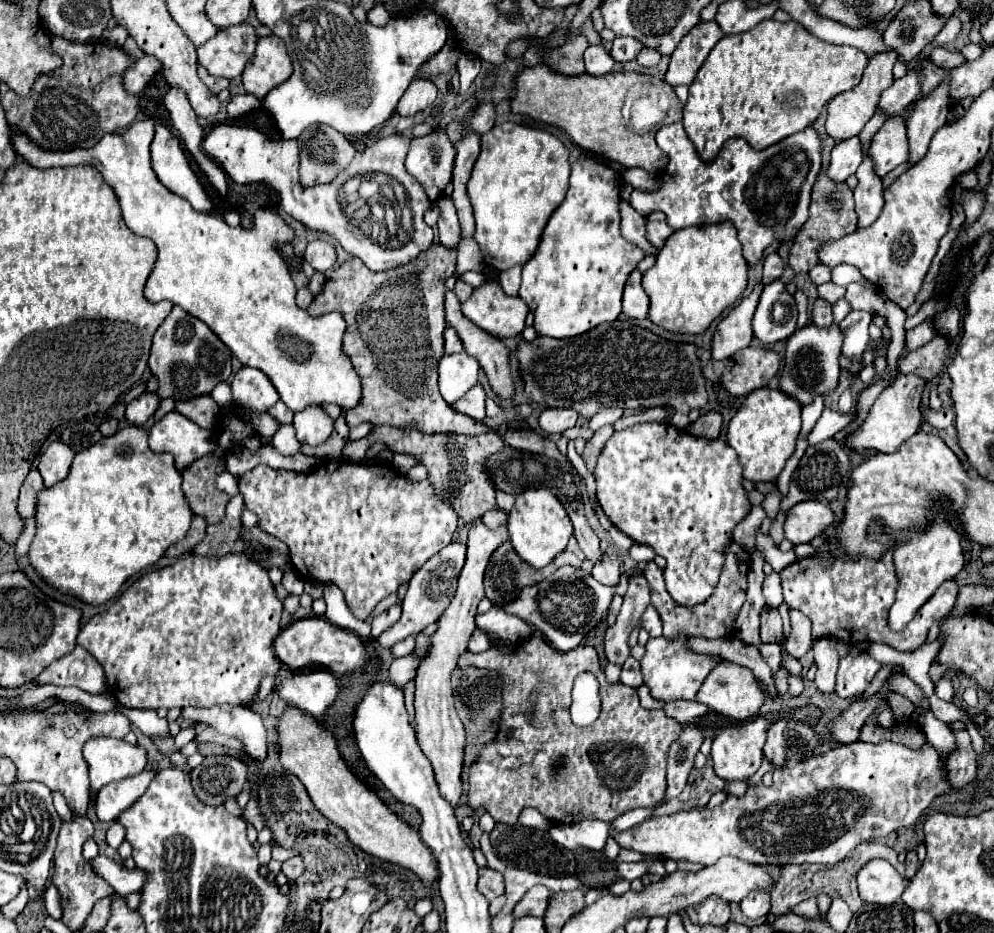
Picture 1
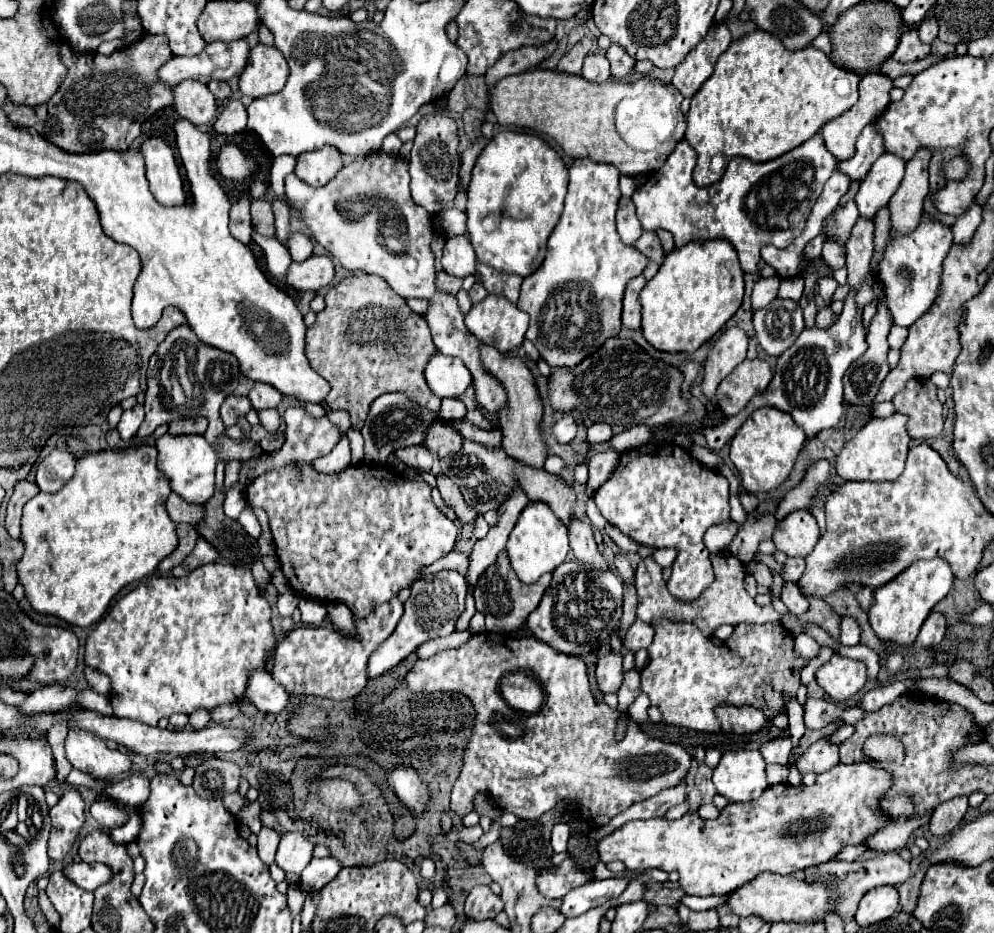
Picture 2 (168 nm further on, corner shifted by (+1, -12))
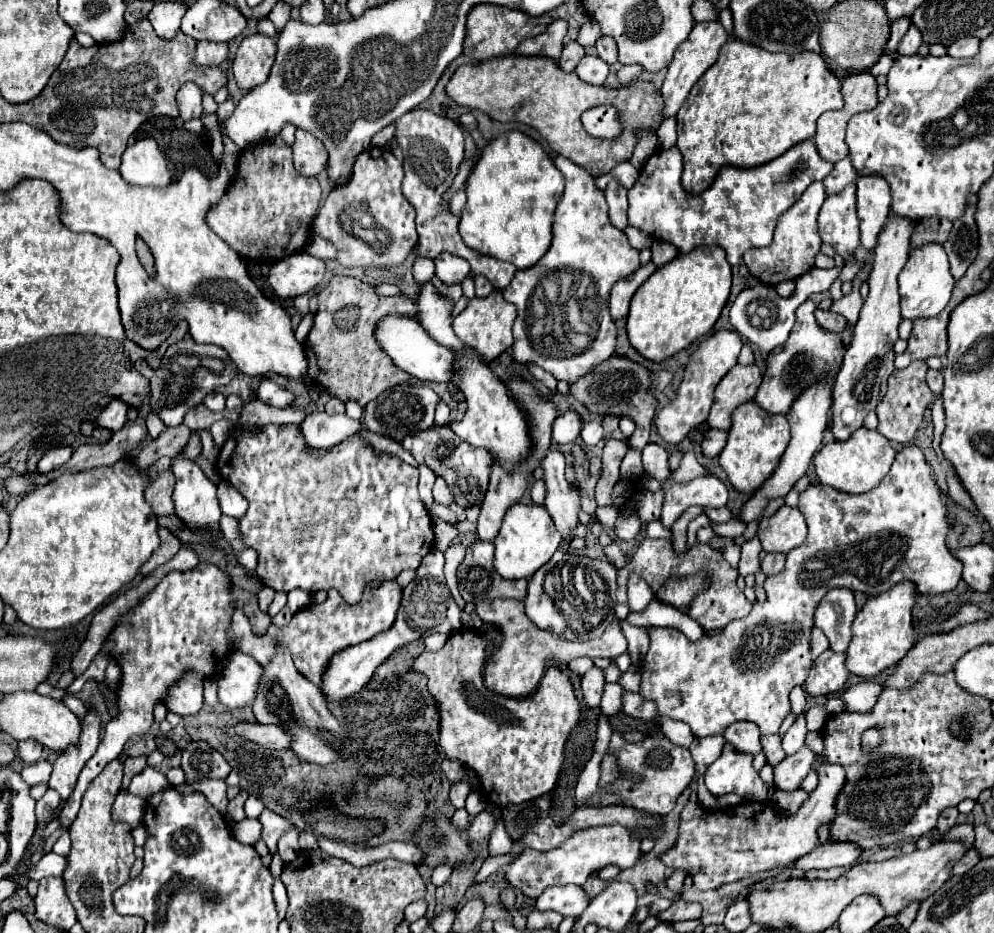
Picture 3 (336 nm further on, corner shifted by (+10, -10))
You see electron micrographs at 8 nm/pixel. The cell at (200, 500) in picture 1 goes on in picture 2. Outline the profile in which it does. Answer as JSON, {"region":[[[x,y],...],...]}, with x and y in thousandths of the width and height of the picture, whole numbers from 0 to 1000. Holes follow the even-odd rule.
{"region":[[[173,528],[169,533],[167,548],[169,548],[169,552],[171,552],[171,556],[175,561],[189,561],[189,563],[199,561],[203,556],[203,552],[205,552],[205,543],[203,541],[191,541],[183,533],[179,533],[177,528]]]}

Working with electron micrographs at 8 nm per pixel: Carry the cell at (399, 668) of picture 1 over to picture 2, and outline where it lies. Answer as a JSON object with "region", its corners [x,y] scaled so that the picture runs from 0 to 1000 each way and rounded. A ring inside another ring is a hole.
{"region":[[[483,676],[477,678],[465,693],[443,698],[437,704],[421,706],[421,711],[408,723],[410,736],[416,743],[435,741],[463,741],[477,756],[479,771],[475,786],[465,809],[465,826],[457,837],[455,846],[455,874],[467,876],[475,869],[475,856],[481,848],[489,848],[497,854],[505,869],[517,871],[523,878],[537,880],[551,867],[565,863],[569,856],[584,865],[584,871],[598,884],[612,882],[618,874],[630,869],[634,863],[662,852],[666,846],[674,846],[688,837],[694,824],[696,809],[680,796],[670,796],[656,792],[642,781],[642,777],[630,766],[632,786],[626,794],[618,792],[618,779],[624,764],[616,762],[610,753],[600,753],[594,741],[590,713],[569,700],[561,700],[553,691],[541,687],[539,683],[517,685],[505,678]],[[513,719],[535,719],[543,726],[547,738],[547,756],[541,764],[525,764],[509,753],[503,743],[503,728]]]}

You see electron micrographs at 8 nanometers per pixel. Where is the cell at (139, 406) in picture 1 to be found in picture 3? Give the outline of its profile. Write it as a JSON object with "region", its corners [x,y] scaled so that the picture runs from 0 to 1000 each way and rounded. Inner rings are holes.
{"region":[[[114,428],[104,438],[104,443],[98,447],[98,456],[100,458],[108,458],[112,462],[118,462],[118,460],[122,460],[126,456],[128,443],[130,443],[130,434],[122,432],[122,428]]]}

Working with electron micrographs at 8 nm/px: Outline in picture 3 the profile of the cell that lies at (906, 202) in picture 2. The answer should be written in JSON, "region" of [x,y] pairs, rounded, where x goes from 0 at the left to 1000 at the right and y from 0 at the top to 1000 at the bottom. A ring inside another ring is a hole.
{"region":[[[894,230],[884,254],[878,265],[878,290],[874,295],[874,318],[870,320],[864,344],[860,346],[858,365],[850,378],[848,391],[838,411],[838,434],[836,434],[836,453],[838,466],[844,473],[854,471],[872,447],[874,441],[882,436],[892,417],[892,404],[898,400],[898,383],[896,376],[902,361],[902,348],[906,344],[904,338],[904,316],[902,316],[902,295],[910,284],[910,278],[916,267],[916,252],[921,248],[921,239],[914,233]]]}

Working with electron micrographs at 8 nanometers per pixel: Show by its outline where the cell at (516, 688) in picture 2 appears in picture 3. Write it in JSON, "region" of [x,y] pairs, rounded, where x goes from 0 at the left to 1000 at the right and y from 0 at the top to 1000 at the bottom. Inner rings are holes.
{"region":[[[498,642],[492,646],[482,646],[480,659],[486,663],[486,668],[500,670],[506,676],[504,693],[496,700],[496,704],[490,706],[490,713],[486,719],[486,730],[488,730],[490,738],[494,738],[502,745],[508,745],[508,747],[516,747],[516,749],[528,749],[538,743],[540,732],[544,730],[544,723],[548,721],[548,711],[570,713],[574,706],[585,704],[585,702],[591,702],[595,706],[597,704],[619,706],[631,698],[631,685],[621,668],[613,670],[603,685],[597,685],[591,689],[582,689],[582,687],[574,689],[554,676],[540,674],[538,668],[534,668],[532,661],[528,659],[524,644]]]}

